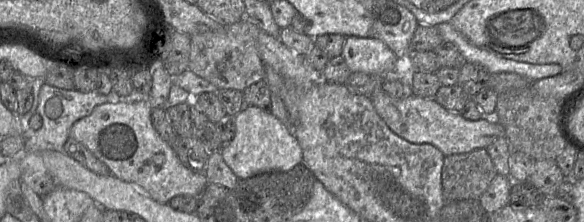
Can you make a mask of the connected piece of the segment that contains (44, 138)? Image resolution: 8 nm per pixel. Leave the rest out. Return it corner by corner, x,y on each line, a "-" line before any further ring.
45,83
40,89
39,105
37,108
37,113
43,120
42,127
38,130
30,128
21,134
24,138
24,152
35,153
45,150
63,151
73,124
81,118
90,115
96,106
104,103
135,103
140,101
149,101
149,94
143,94
134,89
127,96
120,96
115,91
104,95
96,90
90,92
81,92
77,89
65,90

